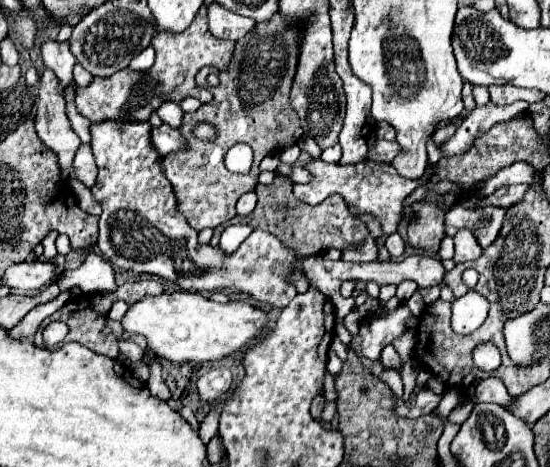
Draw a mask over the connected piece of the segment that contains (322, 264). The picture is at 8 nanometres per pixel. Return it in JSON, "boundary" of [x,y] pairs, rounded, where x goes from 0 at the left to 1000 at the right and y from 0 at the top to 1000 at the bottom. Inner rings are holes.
{"boundary":[[[195,255],[184,263],[165,263],[165,319],[173,328],[173,345],[180,358],[176,392],[165,400],[165,413],[180,426],[187,456],[180,465],[180,512],[176,529],[184,533],[187,550],[205,563],[209,572],[245,580],[245,585],[275,585],[289,589],[318,610],[325,610],[333,623],[402,623],[402,619],[424,619],[438,627],[460,632],[475,649],[493,649],[496,657],[518,657],[536,632],[540,619],[522,602],[536,580],[551,585],[569,615],[576,615],[587,632],[605,640],[605,657],[613,670],[613,692],[624,687],[624,679],[642,662],[642,640],[627,640],[616,627],[616,615],[624,602],[682,602],[689,610],[722,610],[733,597],[751,597],[762,615],[784,615],[805,606],[805,567],[795,550],[780,546],[747,546],[733,559],[678,559],[678,563],[631,563],[631,559],[598,559],[584,546],[562,546],[544,550],[540,537],[529,529],[518,529],[511,516],[504,516],[496,503],[464,490],[427,542],[409,546],[402,529],[387,529],[384,520],[365,525],[362,499],[340,478],[336,460],[325,452],[325,430],[315,413],[315,400],[307,383],[300,383],[293,366],[293,332],[285,336],[285,323],[271,315],[271,259],[220,259],[220,255]]]}

